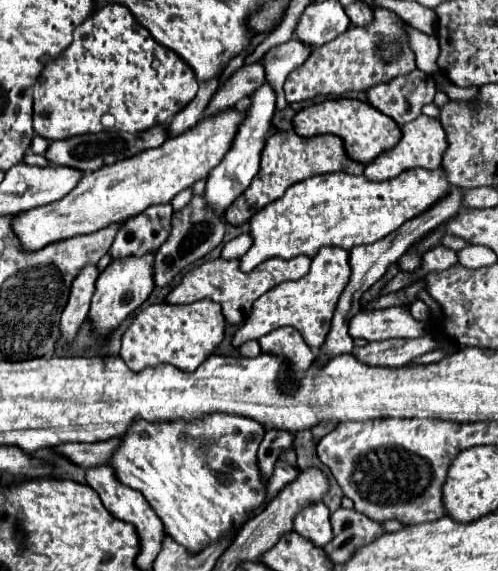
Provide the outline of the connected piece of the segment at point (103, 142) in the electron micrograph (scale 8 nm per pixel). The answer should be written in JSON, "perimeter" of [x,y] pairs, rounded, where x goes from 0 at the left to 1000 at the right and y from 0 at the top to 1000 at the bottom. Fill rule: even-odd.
{"perimeter":[[[317,221],[305,228],[289,228],[289,235],[257,235],[257,231],[237,231],[237,228],[201,231],[201,235],[165,235],[153,242],[100,249],[100,256],[92,263],[92,277],[100,287],[145,291],[145,294],[157,294],[169,301],[185,301],[185,298],[197,298],[201,291],[217,291],[245,277],[261,277],[261,273],[277,270],[277,263],[313,259],[313,252],[325,252],[333,242],[337,242],[337,235],[329,235],[329,224],[317,224]]]}

